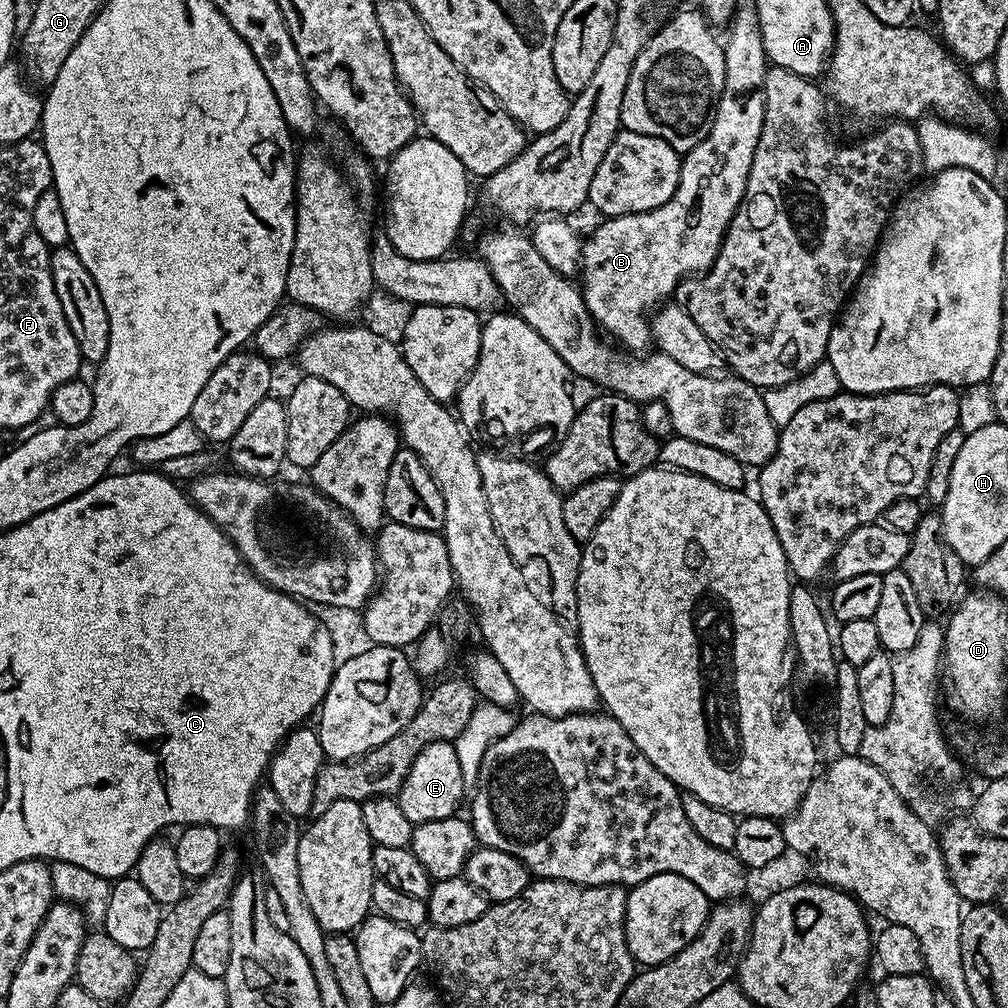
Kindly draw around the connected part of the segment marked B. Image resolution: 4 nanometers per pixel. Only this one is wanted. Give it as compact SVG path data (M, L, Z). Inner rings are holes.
M741 3L732 16L732 23L727 25L726 32L728 41L725 39L722 44L726 78L722 94L716 103L710 134L706 134L706 138L698 142L698 146L683 153L678 186L672 197L649 212L631 212L625 216L601 219L601 224L586 236L580 249L578 287L586 310L603 331L605 328L610 335L617 336L628 347L625 349L636 354L643 353L647 349L644 347L653 343L650 327L650 313L653 309L663 305L675 293L681 280L707 272L708 267L716 260L720 243L728 233L728 224L744 197L750 178L750 166L754 162L754 150L758 150L766 106L764 79L770 61L764 52L764 39L760 33L755 7L751 3Z

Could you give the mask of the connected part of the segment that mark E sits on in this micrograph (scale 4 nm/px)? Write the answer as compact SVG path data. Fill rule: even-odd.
M443 740L426 746L414 758L400 787L398 799L402 806L402 814L412 820L413 825L425 824L428 820L445 820L447 816L457 815L460 795L464 792L464 772L460 769L462 757L456 752L455 743Z

